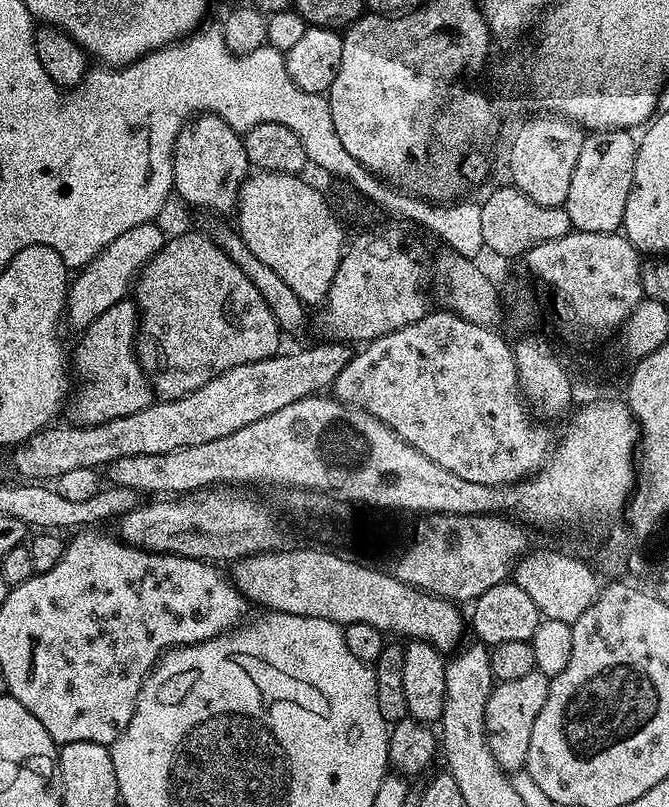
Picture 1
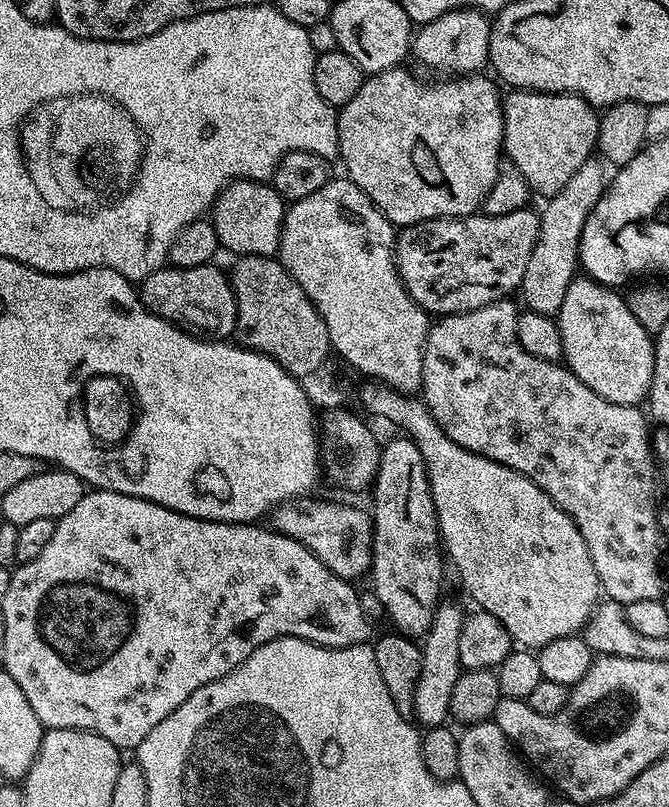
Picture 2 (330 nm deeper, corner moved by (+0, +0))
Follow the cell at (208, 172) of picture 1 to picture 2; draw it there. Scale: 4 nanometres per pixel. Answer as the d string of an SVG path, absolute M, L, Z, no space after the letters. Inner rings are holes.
M233 180L220 191L219 198L210 209L210 219L225 253L233 252L236 258L275 257L280 251L285 211L286 202L271 183L262 180Z

